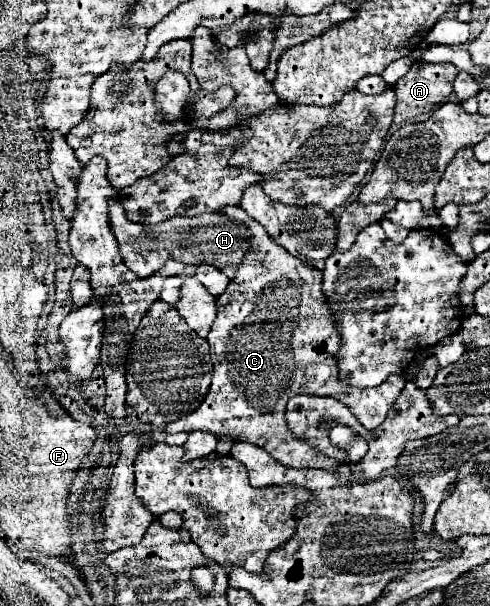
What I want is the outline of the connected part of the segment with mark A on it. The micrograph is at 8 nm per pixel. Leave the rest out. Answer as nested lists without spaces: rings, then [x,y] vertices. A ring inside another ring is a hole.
[[[414,62],[409,72],[395,84],[395,124],[411,122],[421,114],[431,112],[453,92],[453,82],[458,73],[453,64],[434,64],[433,71],[427,71],[429,66],[425,66],[424,71],[424,65],[418,66],[417,63]]]

